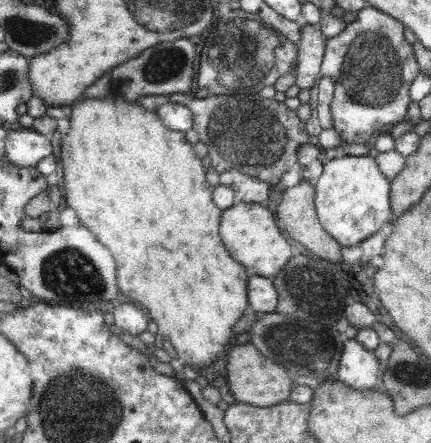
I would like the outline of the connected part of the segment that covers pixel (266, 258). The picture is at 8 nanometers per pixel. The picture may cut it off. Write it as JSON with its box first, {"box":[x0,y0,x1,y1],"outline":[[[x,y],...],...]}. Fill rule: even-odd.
{"box":[220,202,290,280],"outline":[[[235,202],[223,211],[224,218],[220,218],[220,238],[224,238],[224,246],[228,246],[228,254],[232,254],[236,262],[245,266],[248,275],[258,275],[271,280],[290,258],[290,246],[280,236],[274,218],[270,214],[270,207]]]}

